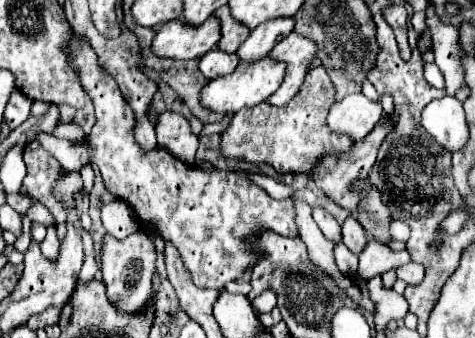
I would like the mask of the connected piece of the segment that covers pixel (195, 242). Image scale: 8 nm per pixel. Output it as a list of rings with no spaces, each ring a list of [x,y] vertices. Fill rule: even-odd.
[[[72,36],[70,46],[72,62],[78,68],[80,82],[94,102],[96,124],[80,146],[68,140],[58,140],[44,132],[40,132],[36,140],[70,172],[80,170],[90,162],[96,164],[102,172],[106,188],[116,198],[128,202],[134,214],[138,214],[138,218],[152,232],[158,232],[160,238],[170,240],[178,248],[182,262],[192,272],[194,284],[198,288],[222,290],[228,282],[238,280],[246,268],[252,268],[258,260],[258,254],[246,236],[252,236],[258,228],[266,228],[290,238],[300,236],[294,222],[294,200],[270,198],[264,188],[248,182],[244,174],[200,170],[184,164],[162,148],[142,154],[132,134],[134,114],[124,102],[116,82],[104,70],[100,70],[96,64],[96,54],[92,54],[88,44],[76,42],[76,36]]]

